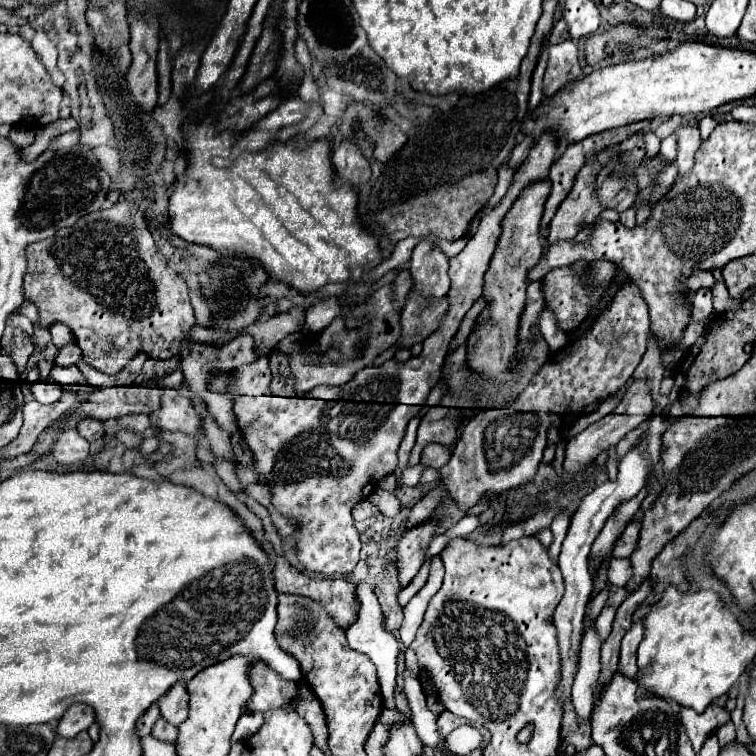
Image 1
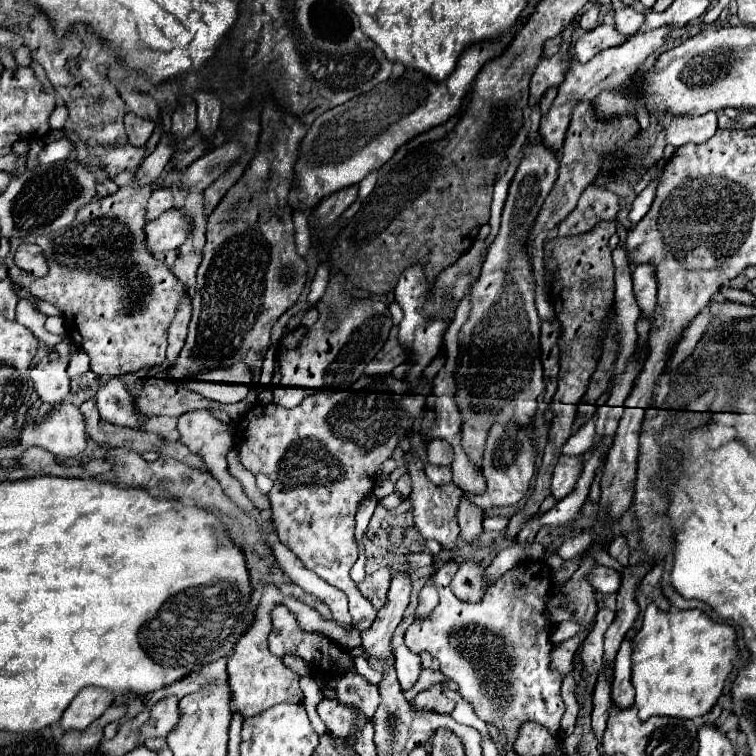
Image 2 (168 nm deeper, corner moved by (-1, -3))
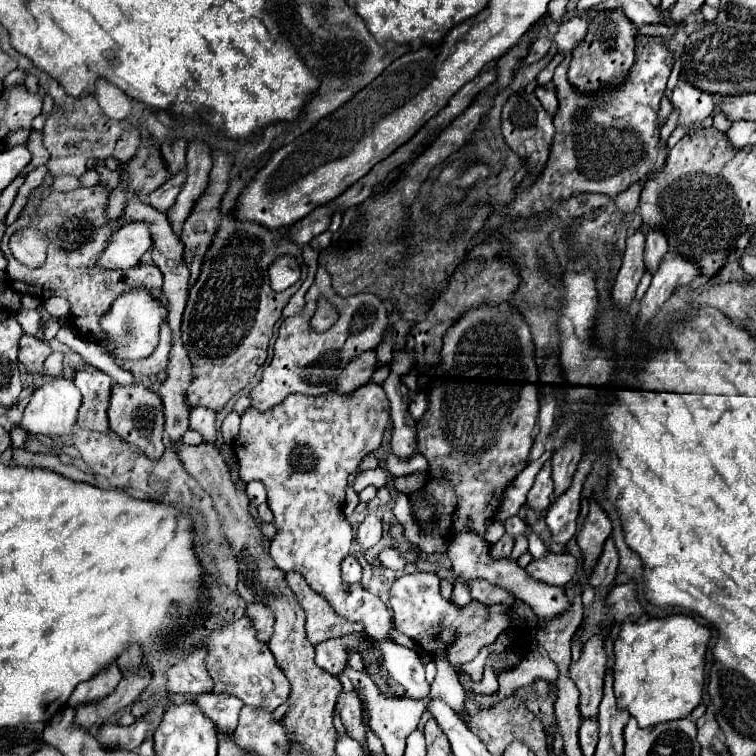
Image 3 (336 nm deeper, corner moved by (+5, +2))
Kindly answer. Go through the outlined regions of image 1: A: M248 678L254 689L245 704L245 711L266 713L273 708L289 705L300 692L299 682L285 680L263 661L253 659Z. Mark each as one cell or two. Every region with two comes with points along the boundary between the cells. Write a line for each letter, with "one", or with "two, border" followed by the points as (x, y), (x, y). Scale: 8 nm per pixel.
A: one

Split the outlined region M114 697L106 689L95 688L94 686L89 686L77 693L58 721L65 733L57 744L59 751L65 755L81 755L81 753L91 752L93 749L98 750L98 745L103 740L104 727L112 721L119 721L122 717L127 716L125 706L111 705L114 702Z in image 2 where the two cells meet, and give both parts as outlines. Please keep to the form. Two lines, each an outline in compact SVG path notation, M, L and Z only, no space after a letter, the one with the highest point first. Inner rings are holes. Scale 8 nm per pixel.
M89 686L71 700L58 721L63 731L87 729L93 721L99 719L114 702L114 695L106 689Z
M110 706L99 719L93 721L85 730L64 731L57 746L59 751L65 755L81 755L81 753L98 750L98 745L102 742L103 730L108 723L119 721L122 717L127 716L125 706Z

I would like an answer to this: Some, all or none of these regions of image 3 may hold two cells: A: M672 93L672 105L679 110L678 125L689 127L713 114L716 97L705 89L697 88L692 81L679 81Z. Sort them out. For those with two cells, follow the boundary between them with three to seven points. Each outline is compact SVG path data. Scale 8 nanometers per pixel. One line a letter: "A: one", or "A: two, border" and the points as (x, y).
A: one

